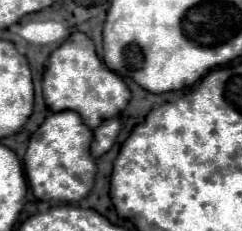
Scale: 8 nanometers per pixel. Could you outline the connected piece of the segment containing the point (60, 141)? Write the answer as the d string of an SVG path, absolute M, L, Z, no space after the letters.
M63 111L49 115L43 125L33 133L27 153L23 157L25 173L31 191L41 201L61 201L79 203L83 201L95 181L95 159L89 151L93 141L93 131L83 123L79 113Z

